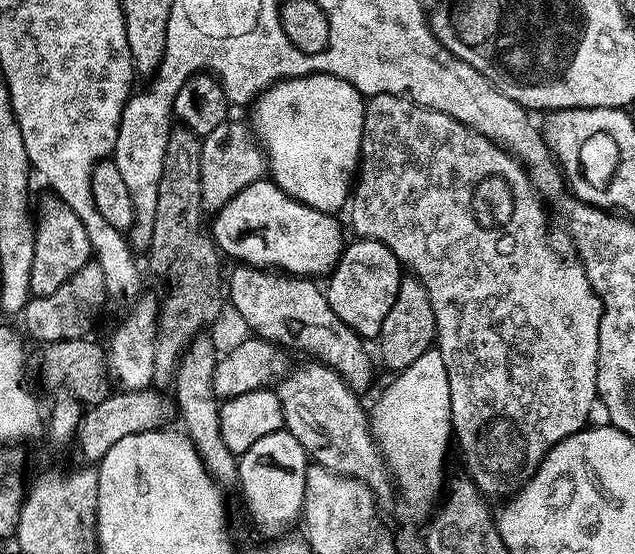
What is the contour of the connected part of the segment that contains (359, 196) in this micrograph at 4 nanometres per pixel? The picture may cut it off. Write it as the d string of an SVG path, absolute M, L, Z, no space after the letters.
M382 92L369 97L364 106L364 133L360 151L358 179L354 184L348 204L350 220L355 235L360 238L380 240L391 248L401 265L408 264L413 273L419 276L430 294L430 302L436 319L436 339L446 370L450 378L450 398L452 399L452 430L455 443L460 443L460 456L468 467L471 477L481 493L496 492L500 484L487 480L484 476L516 476L524 467L535 466L543 460L546 453L557 441L579 432L589 423L590 402L598 399L596 379L598 378L598 334L604 305L596 295L588 277L577 275L576 288L568 281L566 273L560 269L560 260L548 245L548 216L544 213L545 201L538 198L531 176L520 161L501 145L474 130L468 124L453 118L444 111L434 110L414 103L408 97Z

